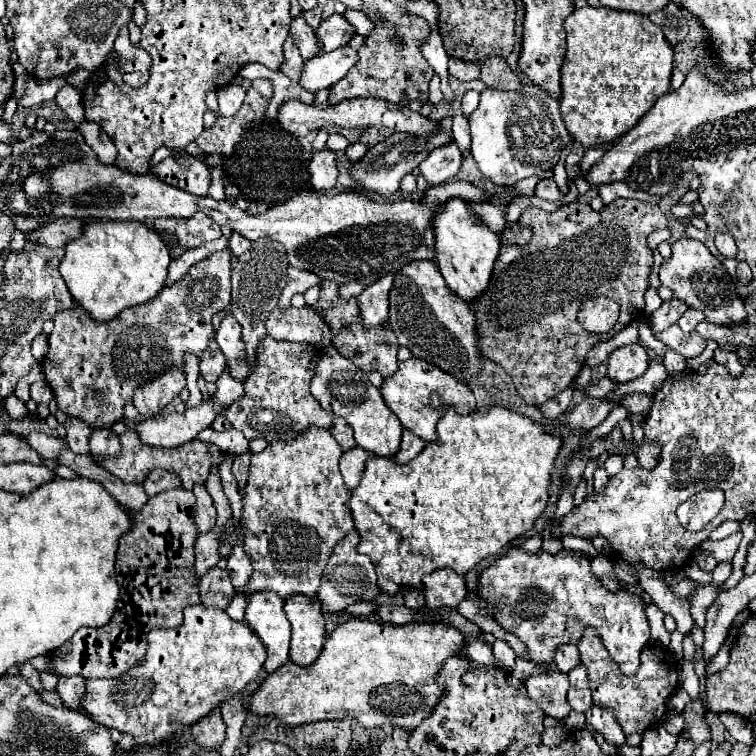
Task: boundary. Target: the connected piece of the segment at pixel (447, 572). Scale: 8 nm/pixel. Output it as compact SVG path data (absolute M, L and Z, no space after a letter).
M452 568L436 570L424 576L424 596L428 608L454 608L468 594L464 576L452 572Z

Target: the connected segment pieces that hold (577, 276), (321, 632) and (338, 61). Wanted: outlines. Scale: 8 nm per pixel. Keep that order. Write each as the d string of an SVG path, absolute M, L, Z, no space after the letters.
M618 198L602 212L594 212L588 204L582 202L562 206L554 214L530 206L522 212L520 222L532 228L532 242L526 244L526 248L502 244L488 292L484 292L484 296L470 306L476 314L480 352L484 354L484 358L500 364L510 374L520 398L526 404L540 406L574 382L580 368L584 366L588 350L604 338L586 332L576 320L576 312L580 304L588 300L588 296L606 296L618 302L620 318L612 328L614 334L624 330L644 312L644 294L650 288L650 270L654 264L652 250L648 248L646 240L654 230L666 228L668 220L656 204L652 206L640 200Z
M290 596L284 602L284 612L292 624L290 660L296 666L310 666L318 658L326 638L320 600L310 596Z
M350 46L332 50L332 52L324 52L312 60L304 62L304 72L302 72L300 84L310 92L330 88L336 82L340 82L348 74L352 64L356 64L356 62L358 62L358 52Z

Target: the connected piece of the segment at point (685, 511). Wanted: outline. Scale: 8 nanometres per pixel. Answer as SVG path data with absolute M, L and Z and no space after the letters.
M718 488L702 490L690 496L684 504L680 504L676 514L686 530L698 532L720 512L722 506L724 506L724 492L720 492Z

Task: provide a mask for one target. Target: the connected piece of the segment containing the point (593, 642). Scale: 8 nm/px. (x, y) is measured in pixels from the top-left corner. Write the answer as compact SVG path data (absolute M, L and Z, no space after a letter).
M586 632L578 644L578 650L582 664L588 670L594 704L600 708L610 708L626 736L634 732L642 734L654 722L660 722L664 718L664 714L668 712L668 698L678 688L676 660L668 648L662 648L658 644L648 644L642 652L640 670L632 678L620 674L616 664L612 664L612 658L608 656L604 644L600 644L600 636L596 636L596 632Z

